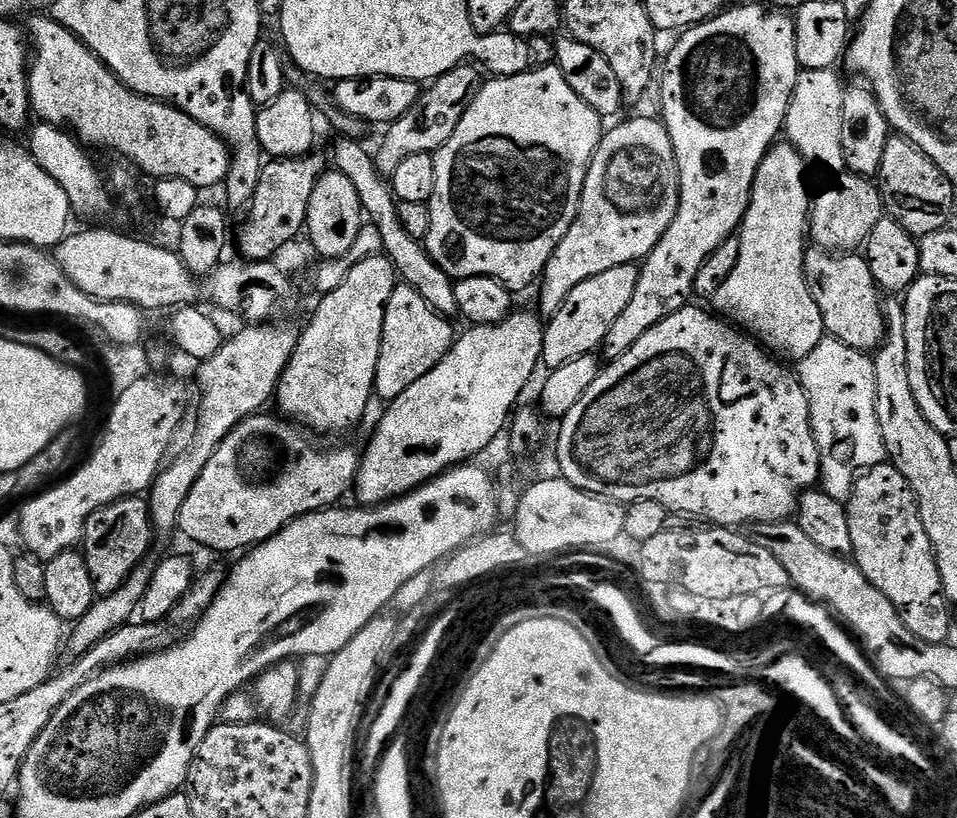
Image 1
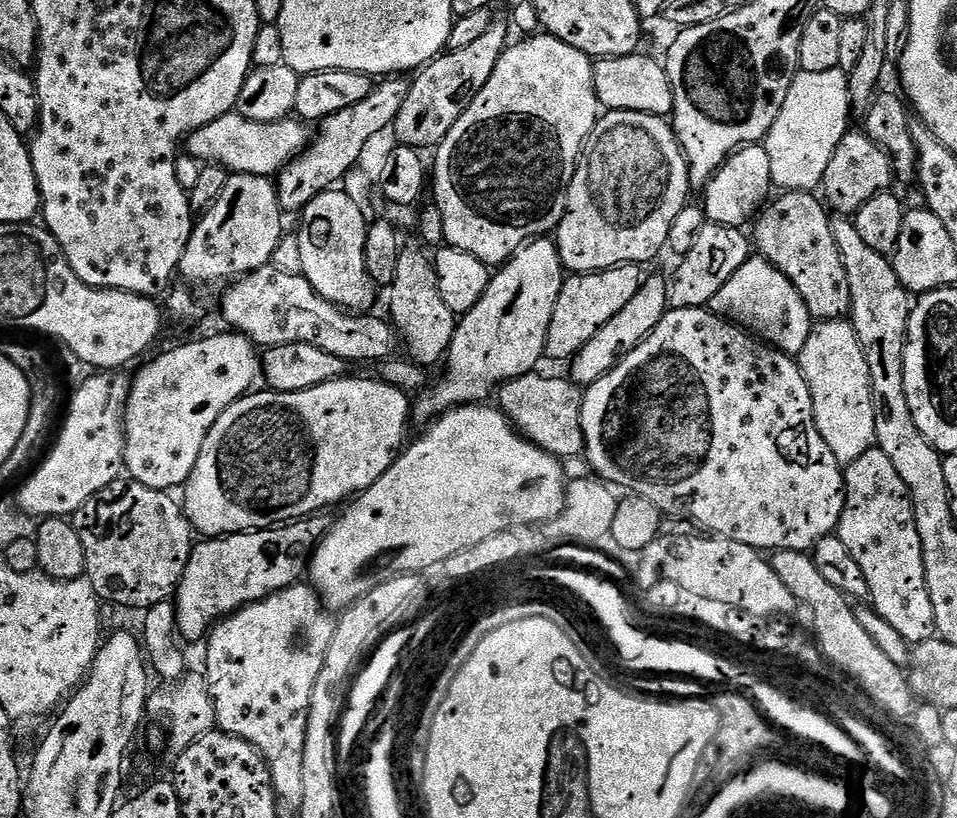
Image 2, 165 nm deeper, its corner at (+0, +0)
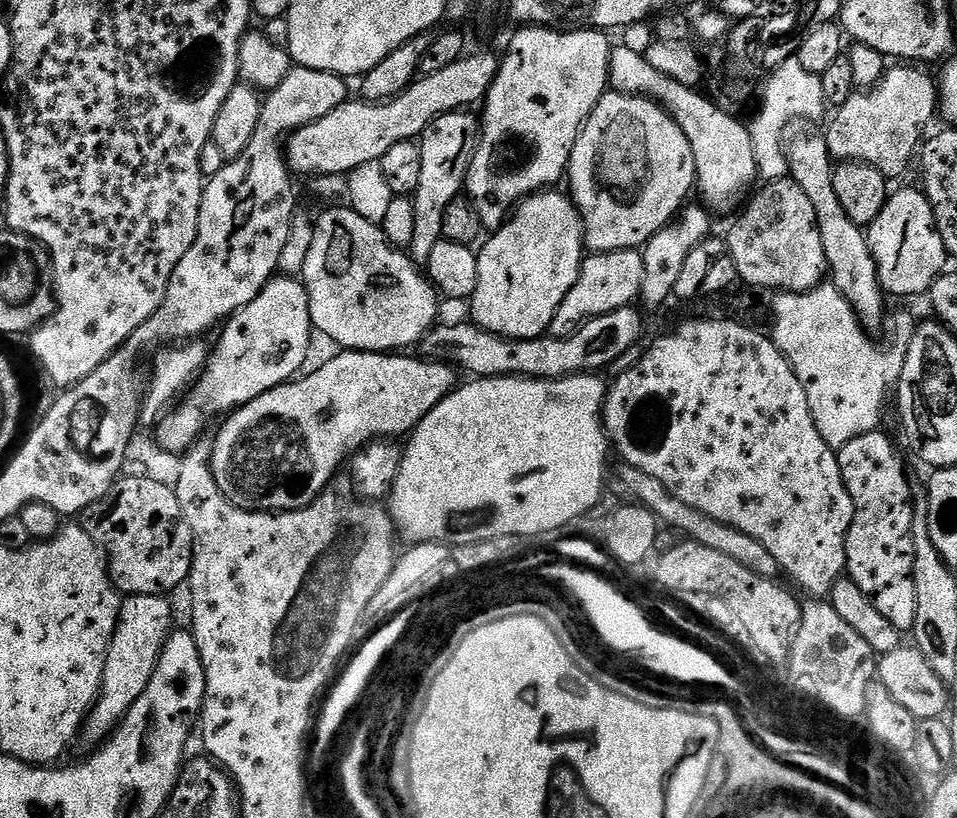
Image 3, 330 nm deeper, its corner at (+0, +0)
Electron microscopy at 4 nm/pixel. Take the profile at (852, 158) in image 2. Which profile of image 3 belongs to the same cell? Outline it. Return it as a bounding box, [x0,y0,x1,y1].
[823,66,938,178]

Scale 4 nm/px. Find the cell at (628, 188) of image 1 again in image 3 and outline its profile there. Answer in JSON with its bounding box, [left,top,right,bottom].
[566,90,697,253]

